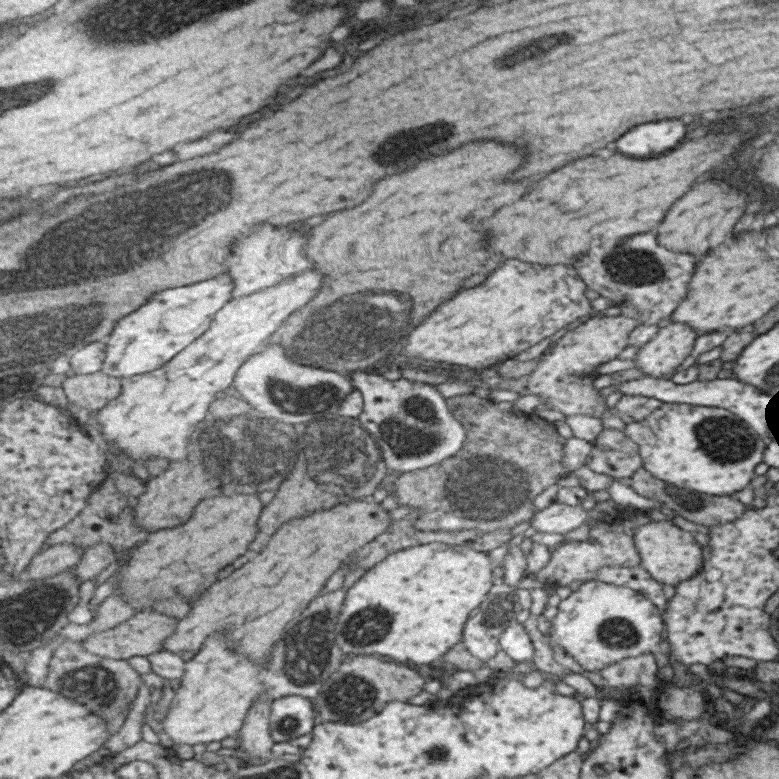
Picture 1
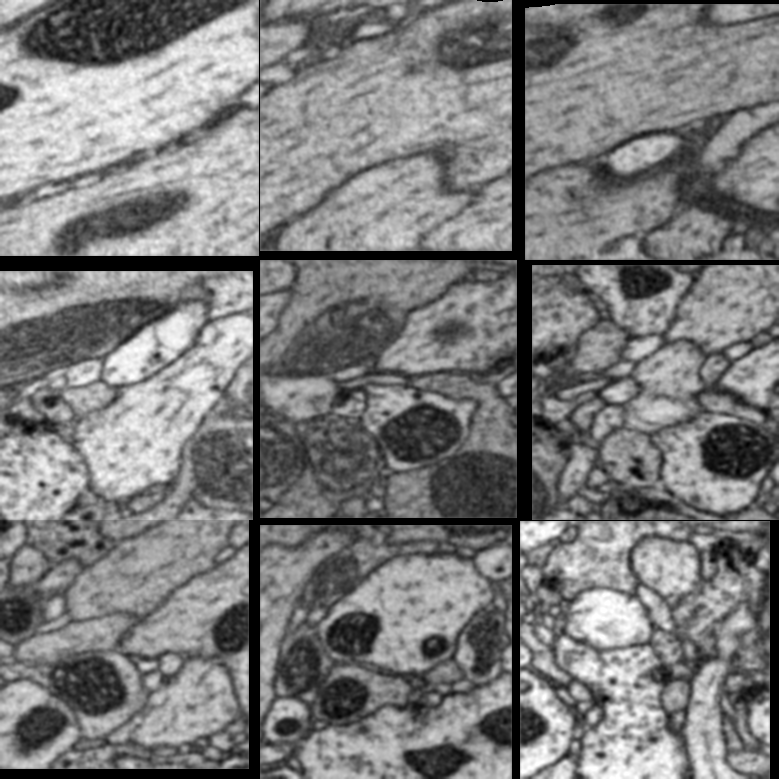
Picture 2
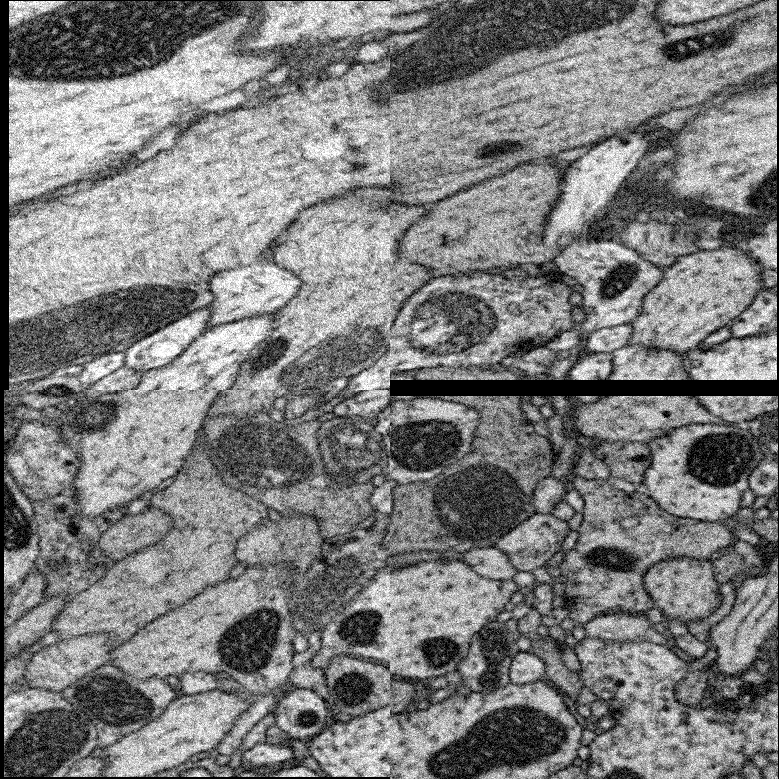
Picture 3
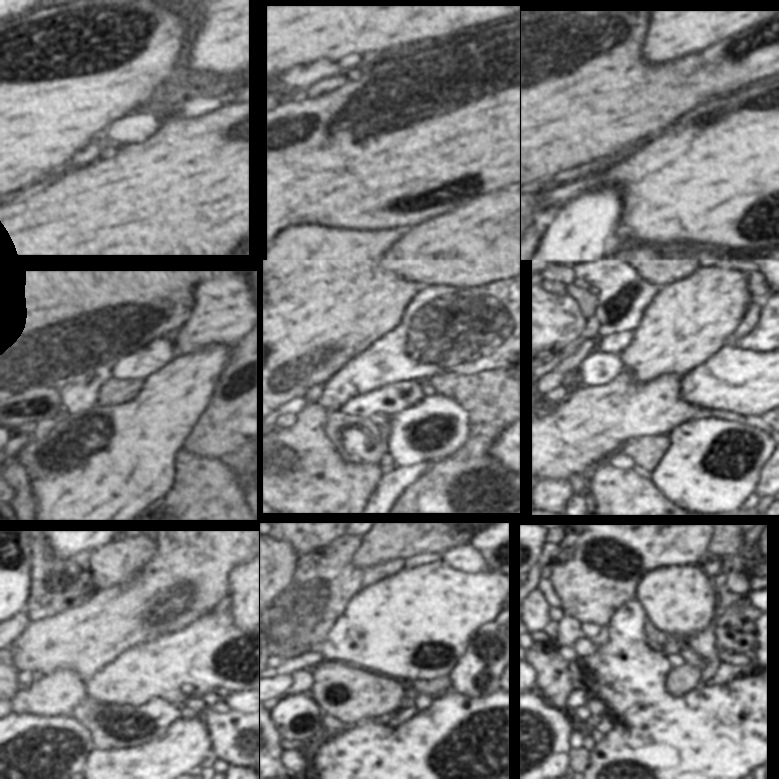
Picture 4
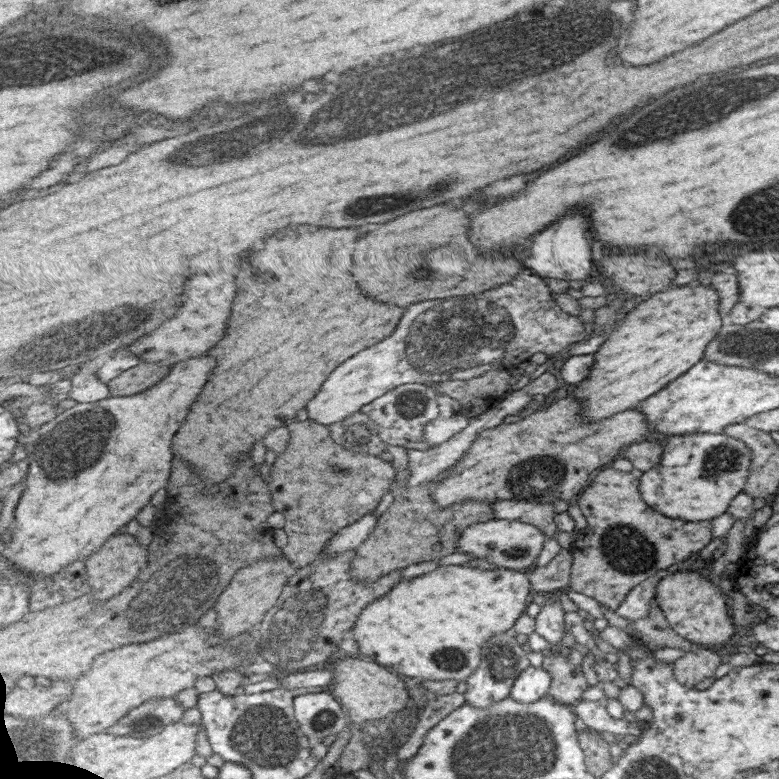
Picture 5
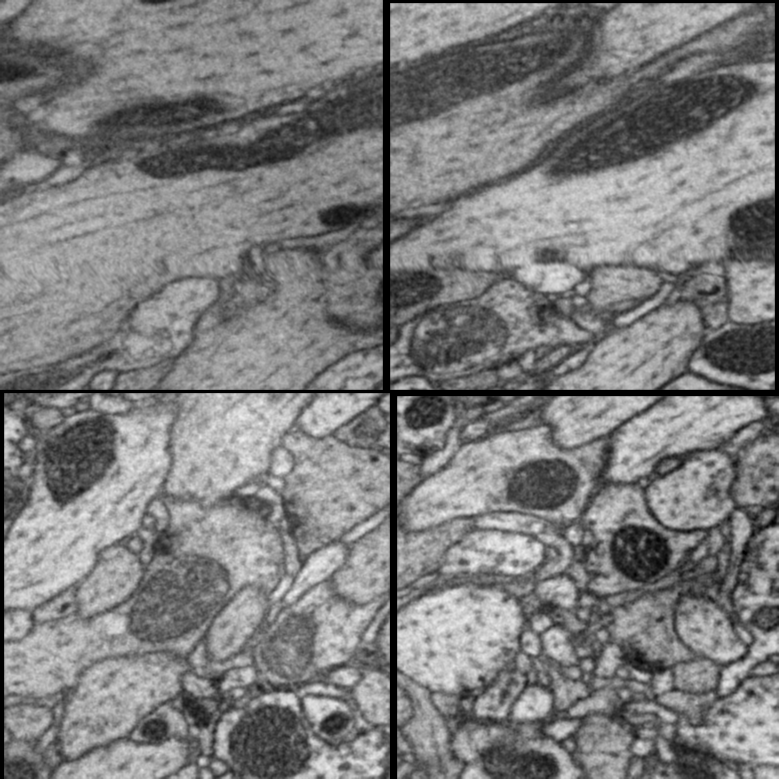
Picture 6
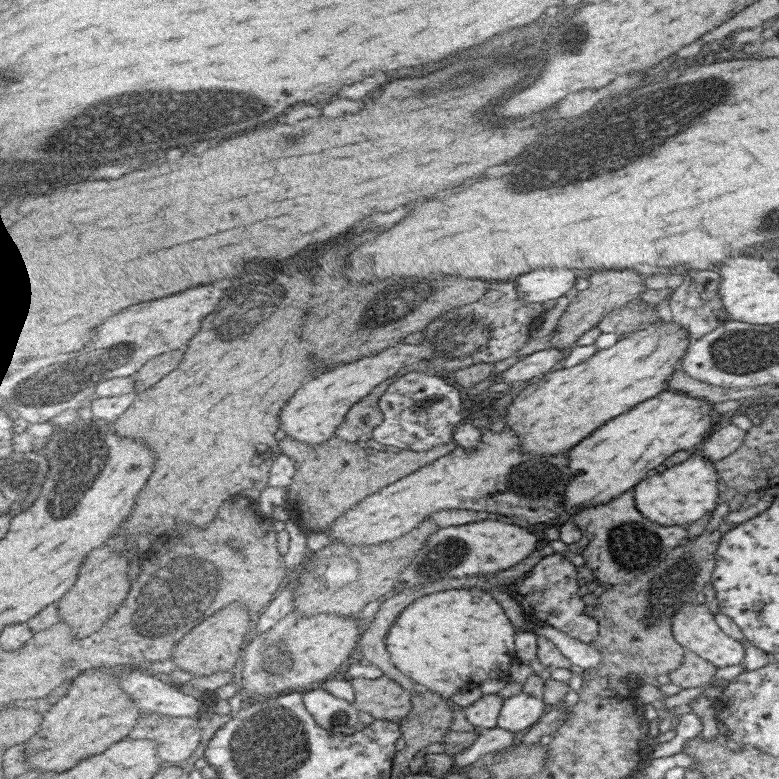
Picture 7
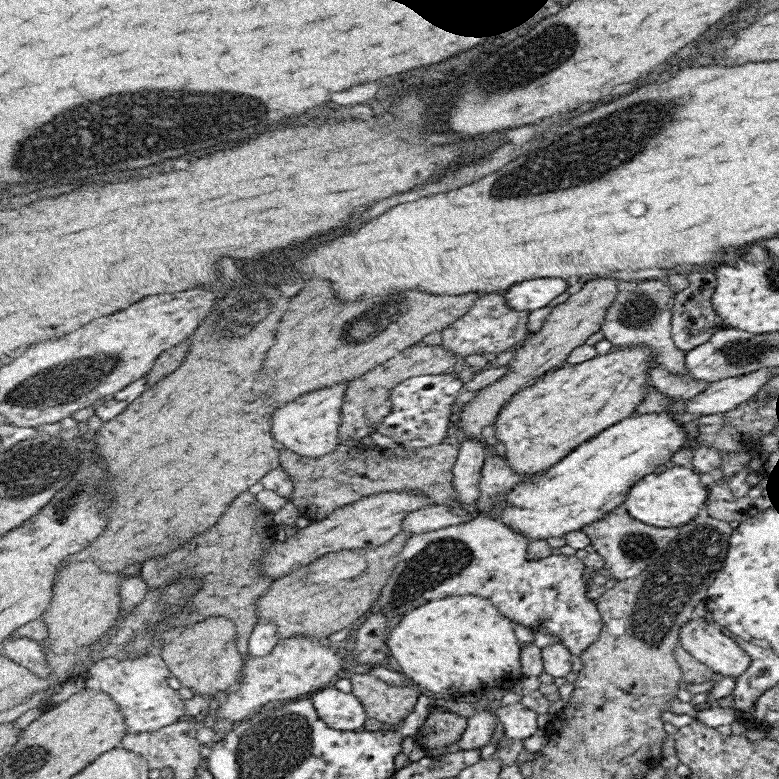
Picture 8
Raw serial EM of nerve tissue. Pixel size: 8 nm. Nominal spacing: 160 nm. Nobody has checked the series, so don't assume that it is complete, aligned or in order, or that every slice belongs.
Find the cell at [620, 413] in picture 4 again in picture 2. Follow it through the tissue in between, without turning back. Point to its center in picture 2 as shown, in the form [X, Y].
[670, 380]

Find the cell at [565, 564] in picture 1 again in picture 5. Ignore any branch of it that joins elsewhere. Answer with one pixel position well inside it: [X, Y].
[625, 542]

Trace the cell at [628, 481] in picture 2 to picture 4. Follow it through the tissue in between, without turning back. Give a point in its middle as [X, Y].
[646, 451]

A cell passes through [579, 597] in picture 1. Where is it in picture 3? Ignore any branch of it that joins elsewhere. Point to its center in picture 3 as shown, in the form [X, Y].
[623, 626]

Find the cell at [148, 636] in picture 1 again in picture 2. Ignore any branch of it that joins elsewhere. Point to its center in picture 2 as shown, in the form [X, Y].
[102, 634]

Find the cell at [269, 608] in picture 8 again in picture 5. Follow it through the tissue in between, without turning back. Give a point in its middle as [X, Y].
[414, 530]

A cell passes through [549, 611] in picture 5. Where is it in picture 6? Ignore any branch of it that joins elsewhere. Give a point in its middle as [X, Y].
[557, 644]

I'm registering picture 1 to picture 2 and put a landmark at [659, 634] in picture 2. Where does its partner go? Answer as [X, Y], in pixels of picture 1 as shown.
[669, 633]

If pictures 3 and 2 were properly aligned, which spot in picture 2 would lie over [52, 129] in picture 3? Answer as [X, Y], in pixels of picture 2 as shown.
[42, 124]

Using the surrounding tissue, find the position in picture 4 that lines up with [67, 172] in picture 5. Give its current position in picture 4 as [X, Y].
[56, 167]

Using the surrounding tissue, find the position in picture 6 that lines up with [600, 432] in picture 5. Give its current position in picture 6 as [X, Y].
[607, 438]

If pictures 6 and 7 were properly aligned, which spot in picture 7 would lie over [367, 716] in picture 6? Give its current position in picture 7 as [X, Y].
[363, 713]

